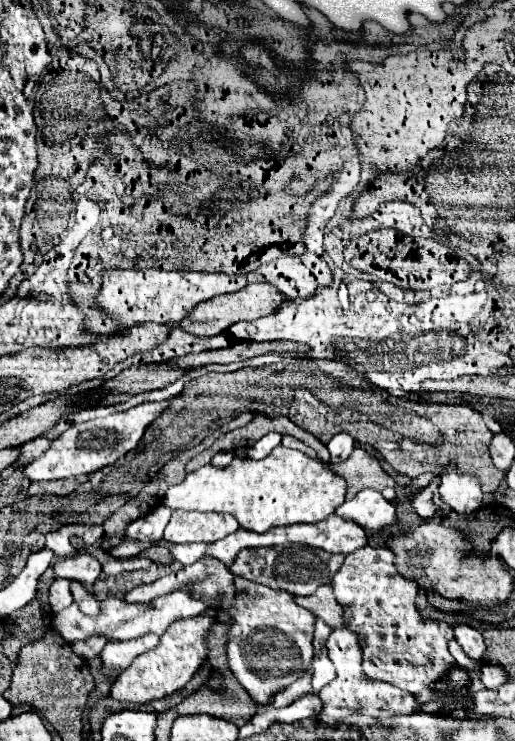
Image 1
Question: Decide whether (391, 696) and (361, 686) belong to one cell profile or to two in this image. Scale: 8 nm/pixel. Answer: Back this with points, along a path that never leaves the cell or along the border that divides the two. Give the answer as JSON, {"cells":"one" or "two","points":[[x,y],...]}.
{"cells":"one","points":[[386,694]]}

